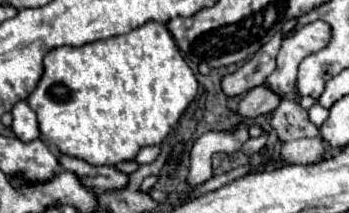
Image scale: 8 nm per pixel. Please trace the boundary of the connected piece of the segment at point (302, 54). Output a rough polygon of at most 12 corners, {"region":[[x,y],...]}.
{"region":[[327,23],[285,39],[265,85],[279,97],[295,89],[299,63],[331,41]]}

